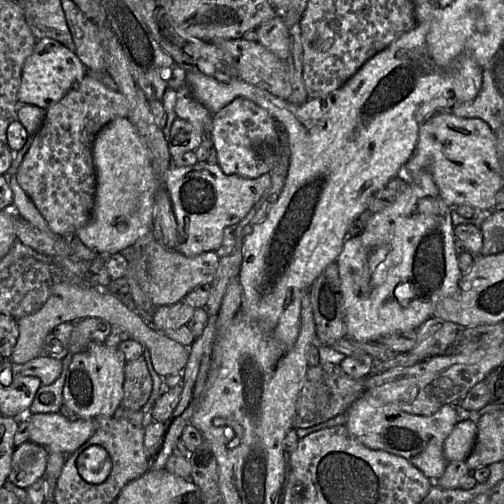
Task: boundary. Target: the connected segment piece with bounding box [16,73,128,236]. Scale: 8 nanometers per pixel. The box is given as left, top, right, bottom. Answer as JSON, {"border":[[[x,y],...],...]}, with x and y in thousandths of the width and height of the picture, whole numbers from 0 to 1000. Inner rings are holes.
{"border":[[[173,145],[119,200],[89,220],[89,234],[32,343],[42,373],[77,417],[99,456],[111,466],[145,468],[179,435],[188,399],[190,347],[183,292],[190,266],[216,242],[254,230],[250,194]]]}

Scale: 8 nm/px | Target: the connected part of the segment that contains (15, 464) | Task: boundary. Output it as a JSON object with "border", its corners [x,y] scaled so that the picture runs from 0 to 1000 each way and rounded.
{"border":[[[56,873],[30,889],[16,952],[34,966],[54,970],[89,946],[93,915],[93,889]]]}

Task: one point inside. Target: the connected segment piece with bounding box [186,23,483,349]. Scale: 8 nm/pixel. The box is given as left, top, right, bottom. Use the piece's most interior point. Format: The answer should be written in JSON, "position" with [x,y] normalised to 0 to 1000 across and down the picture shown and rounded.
{"position":[681,294]}

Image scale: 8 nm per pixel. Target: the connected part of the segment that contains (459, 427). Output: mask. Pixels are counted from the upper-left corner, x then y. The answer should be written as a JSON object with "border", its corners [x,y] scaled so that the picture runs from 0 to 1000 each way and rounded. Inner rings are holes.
{"border":[[[911,837],[881,877],[881,905],[887,917],[925,915],[938,893],[944,865],[942,837]]]}

